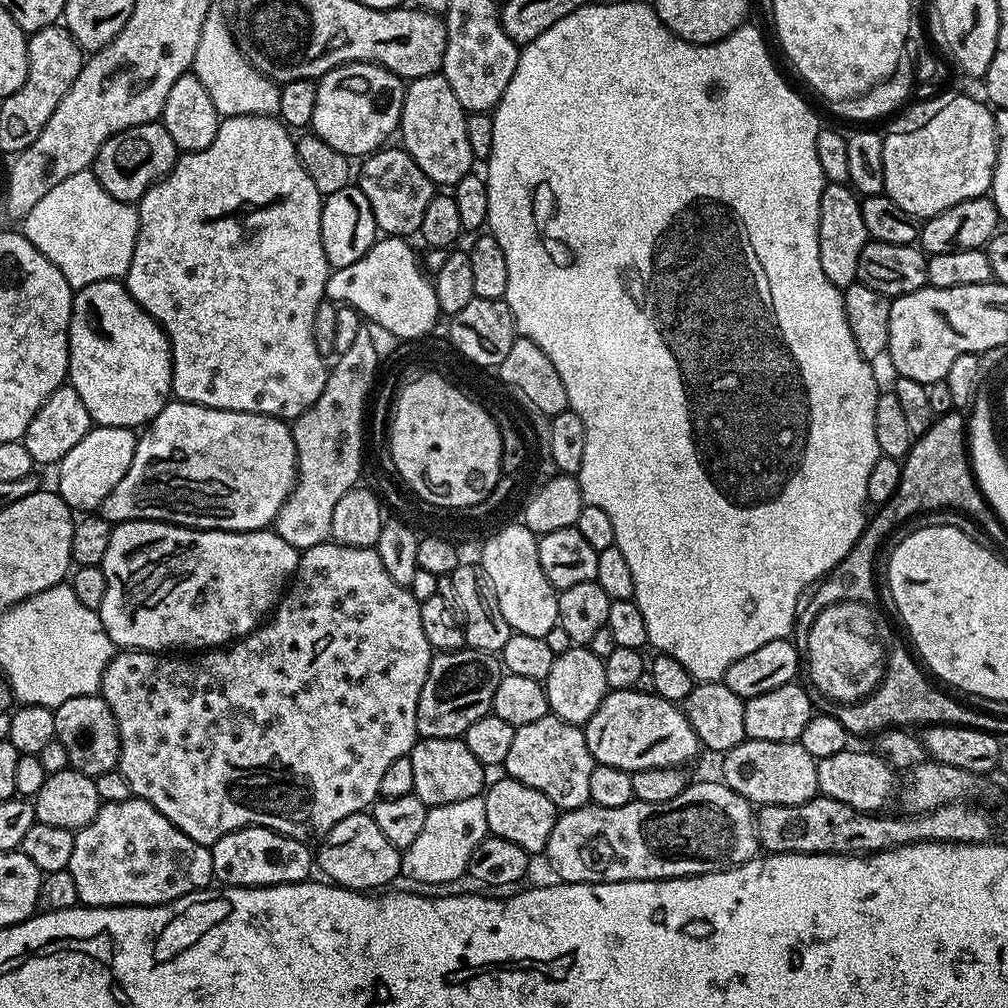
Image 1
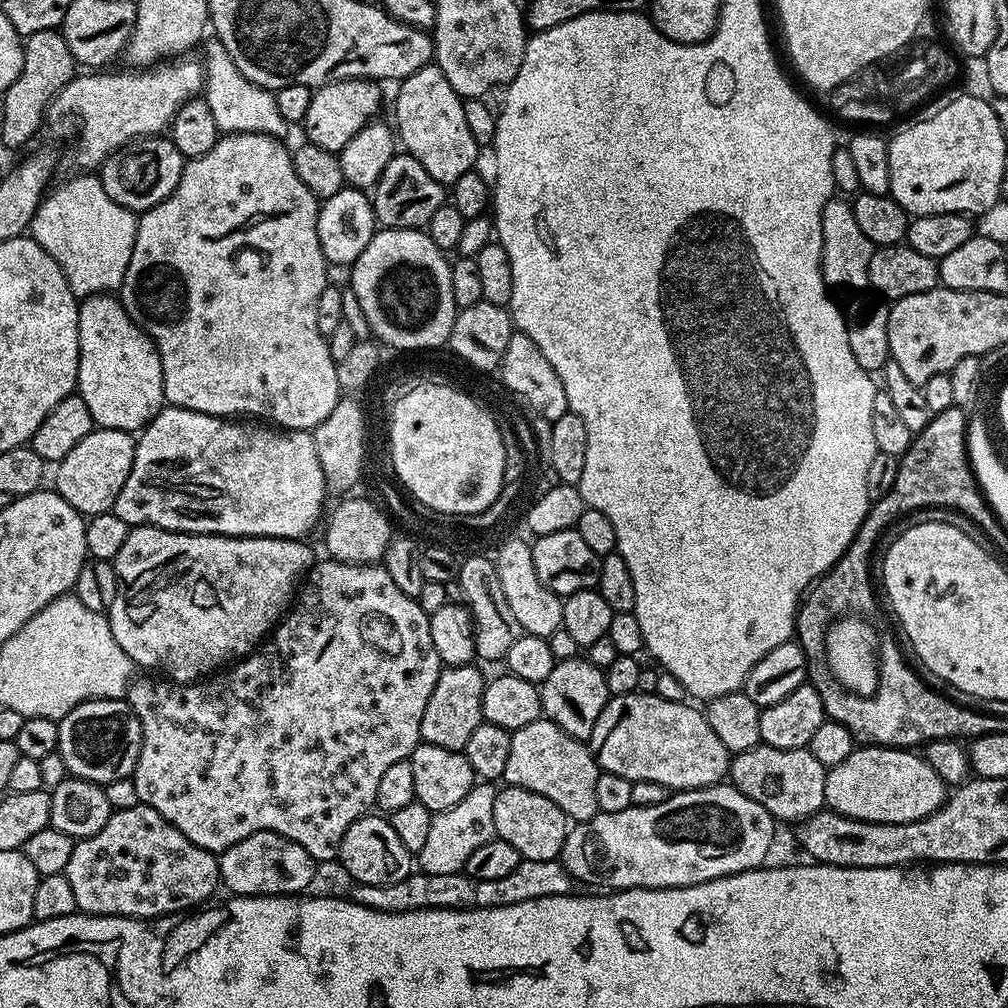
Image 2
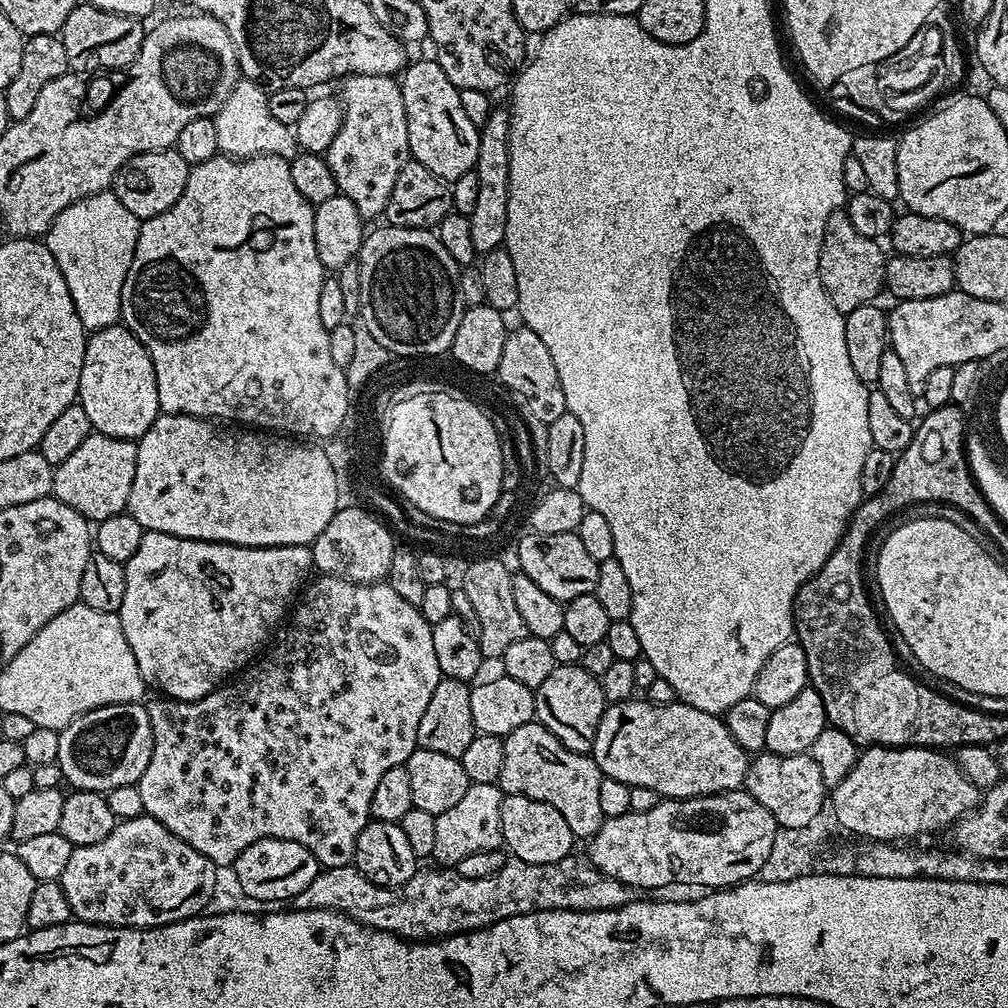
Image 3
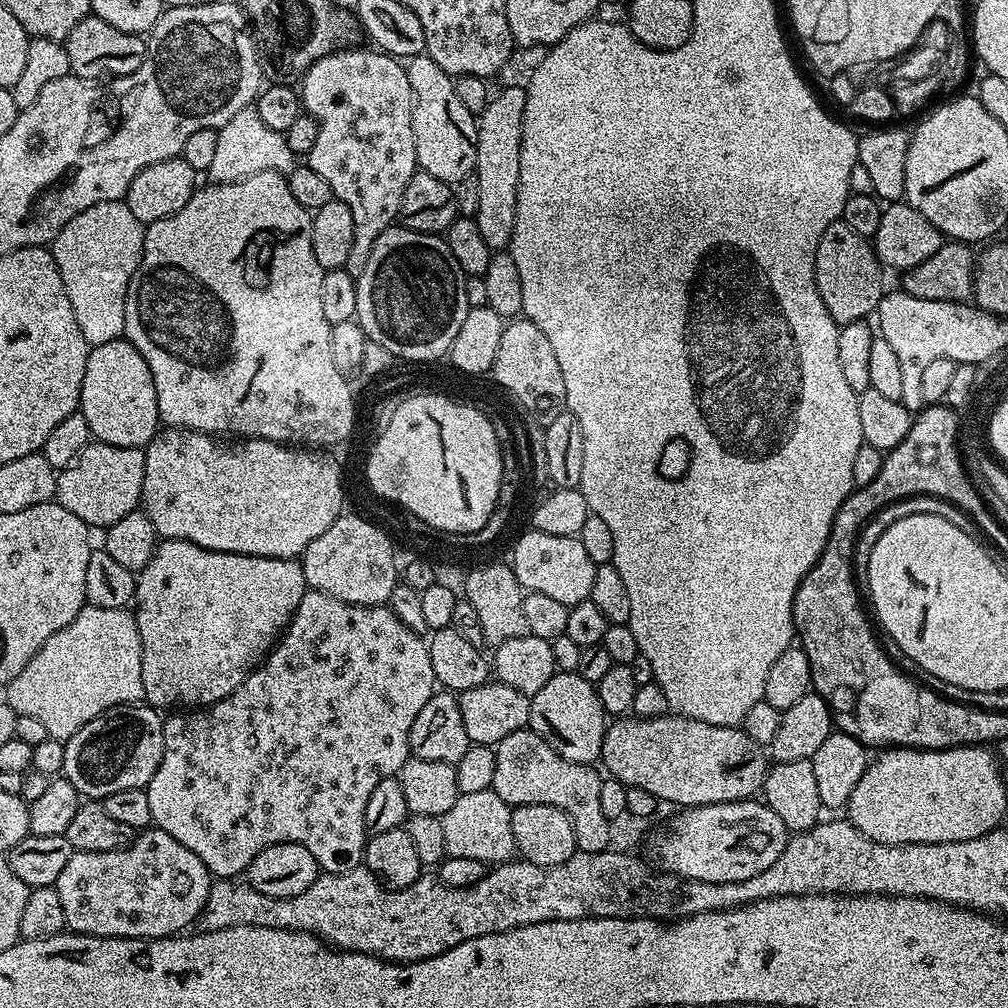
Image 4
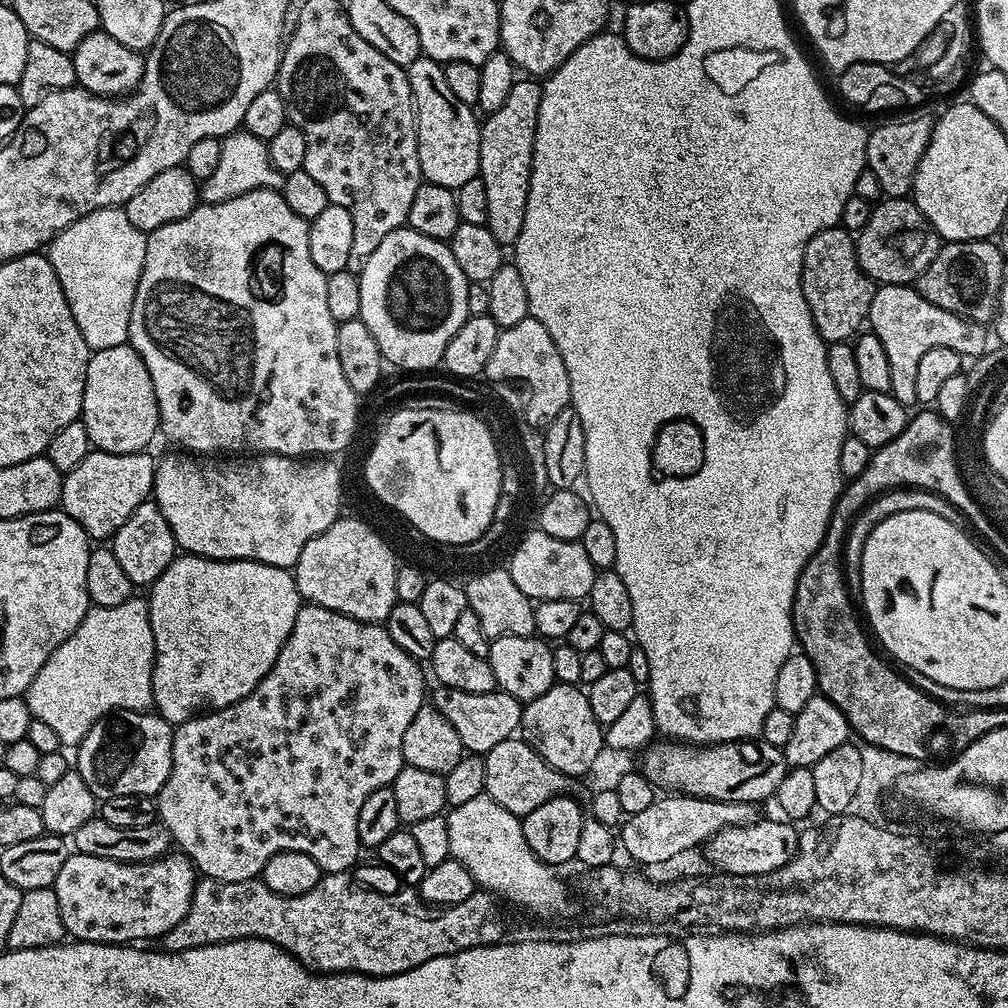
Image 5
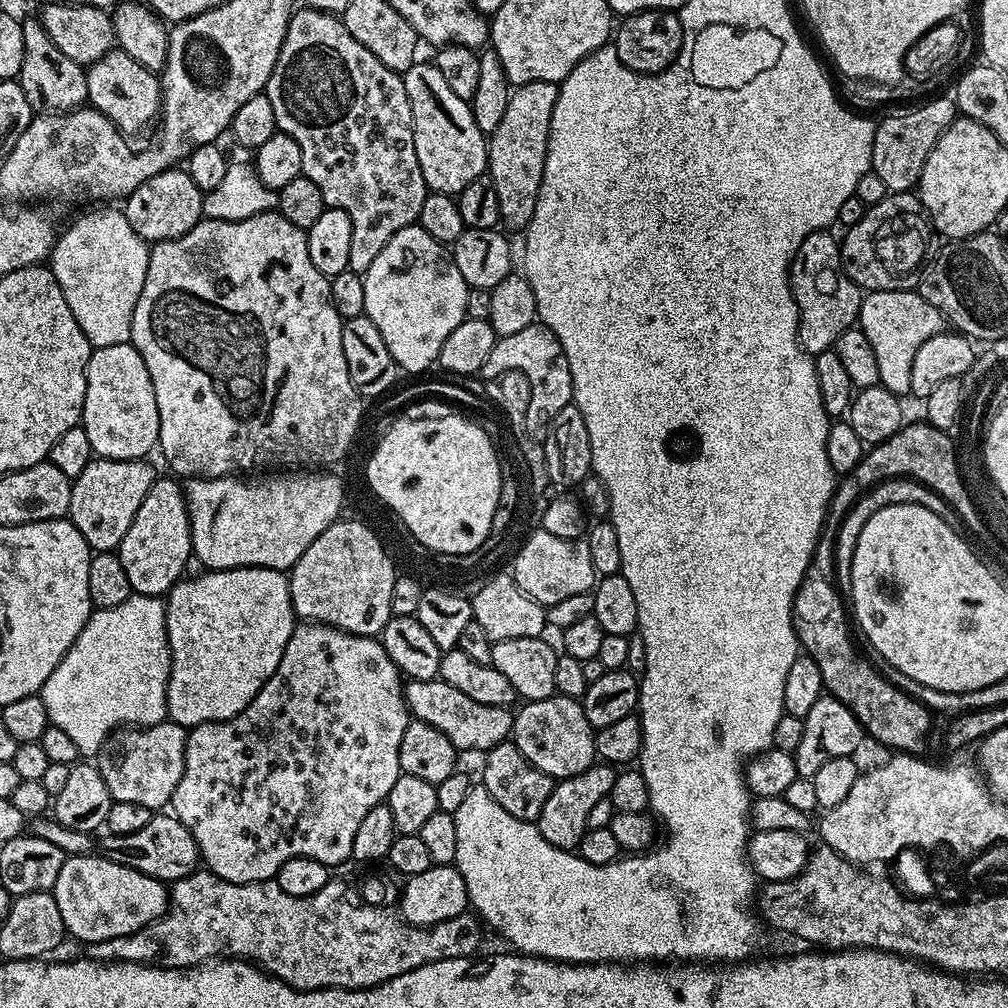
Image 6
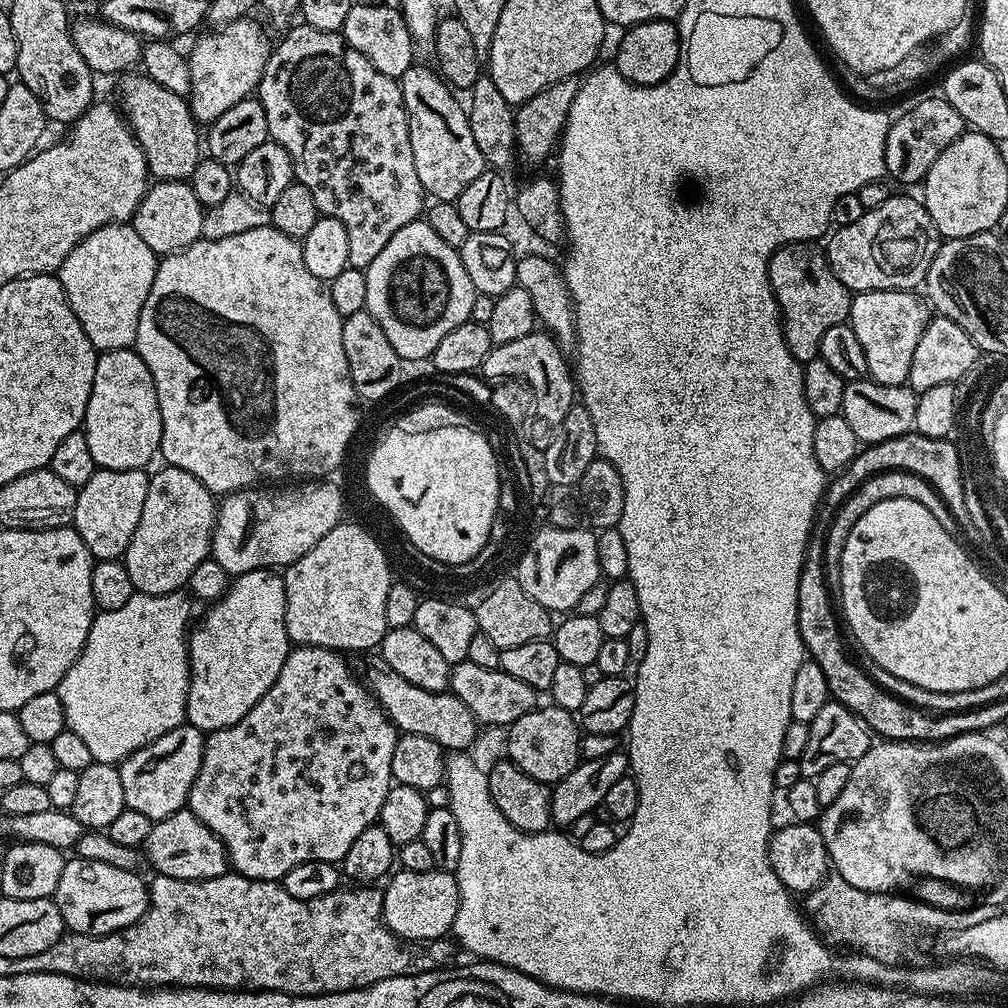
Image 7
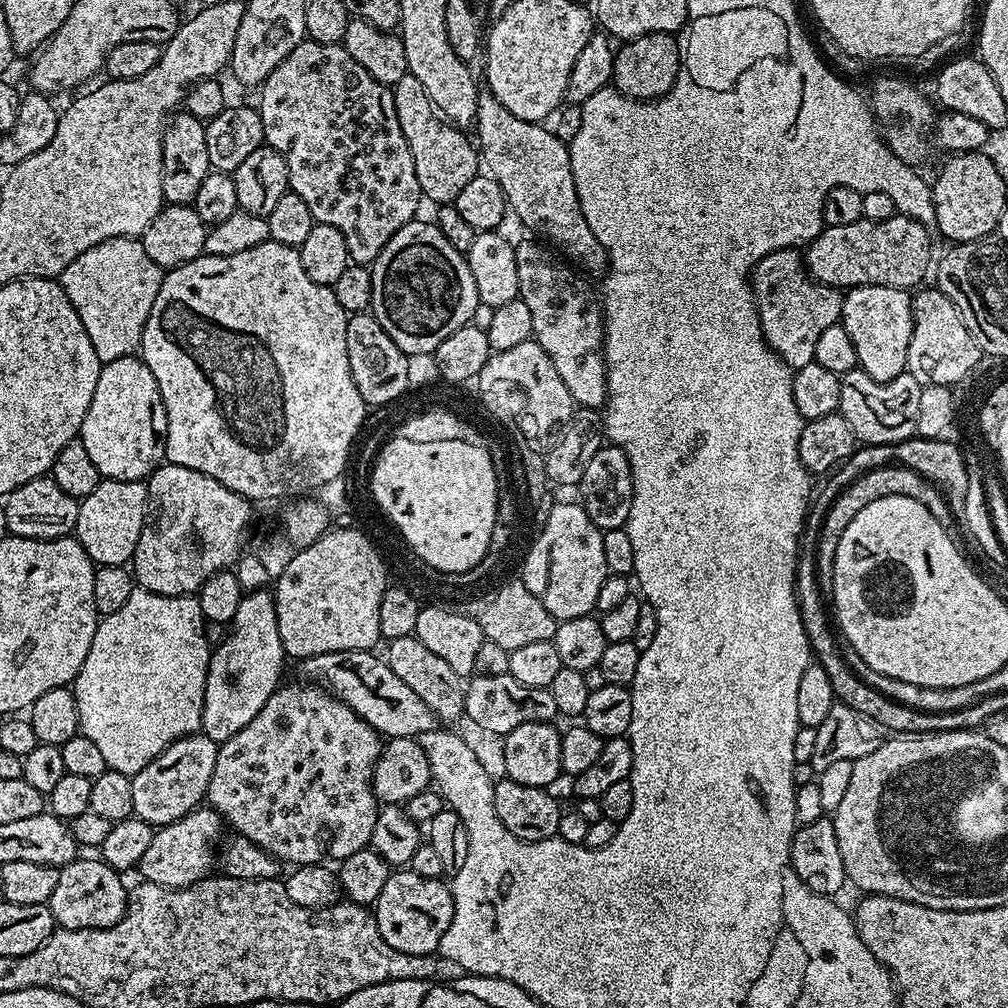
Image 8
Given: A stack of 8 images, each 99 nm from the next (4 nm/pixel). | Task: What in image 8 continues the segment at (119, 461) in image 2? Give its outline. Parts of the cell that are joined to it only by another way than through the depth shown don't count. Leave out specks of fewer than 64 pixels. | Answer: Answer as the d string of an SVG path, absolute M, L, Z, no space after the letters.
M101 479L90 494L80 500L74 539L96 566L121 566L131 561L149 511L148 485L144 480Z

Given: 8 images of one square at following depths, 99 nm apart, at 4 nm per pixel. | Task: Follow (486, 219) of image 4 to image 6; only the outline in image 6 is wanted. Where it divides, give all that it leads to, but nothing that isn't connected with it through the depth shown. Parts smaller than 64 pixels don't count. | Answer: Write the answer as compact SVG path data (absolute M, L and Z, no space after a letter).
M530 82L517 85L510 94L500 124L488 136L487 175L497 191L501 223L514 230L525 229L533 217L545 169L546 146L549 144L550 115L557 102L559 85Z

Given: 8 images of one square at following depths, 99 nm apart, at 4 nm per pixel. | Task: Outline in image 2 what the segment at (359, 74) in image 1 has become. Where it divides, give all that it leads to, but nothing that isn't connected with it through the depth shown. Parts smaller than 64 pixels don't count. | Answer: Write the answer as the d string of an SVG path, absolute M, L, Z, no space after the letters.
M335 80L333 84L323 84L315 89L310 102L310 110L306 110L306 118L302 122L302 129L307 143L322 146L322 150L330 150L339 154L367 124L373 123L376 111L380 108L379 83L370 80Z

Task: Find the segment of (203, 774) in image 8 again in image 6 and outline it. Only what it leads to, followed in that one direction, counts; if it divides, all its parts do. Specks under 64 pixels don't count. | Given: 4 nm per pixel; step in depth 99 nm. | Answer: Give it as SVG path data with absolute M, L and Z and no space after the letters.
M171 722L149 728L121 726L109 732L94 763L113 801L138 802L153 810L163 809L160 808L163 804L164 807L171 805L178 778L182 778L188 734L189 729Z

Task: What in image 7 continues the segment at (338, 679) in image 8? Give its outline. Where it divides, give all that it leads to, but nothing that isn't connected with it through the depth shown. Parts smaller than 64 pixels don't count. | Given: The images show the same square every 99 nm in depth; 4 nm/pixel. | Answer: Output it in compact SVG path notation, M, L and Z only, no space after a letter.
M372 654L368 658L364 664L365 677L363 676L366 687L376 697L380 708L396 729L401 733L422 734L422 738L434 738L434 742L441 744L445 750L471 749L478 735L478 722L474 714L470 714L470 709L466 707L466 702L462 702L462 698L458 698L450 690L422 690L422 686L406 682L406 678L402 678L402 674L398 674L381 660L379 655Z

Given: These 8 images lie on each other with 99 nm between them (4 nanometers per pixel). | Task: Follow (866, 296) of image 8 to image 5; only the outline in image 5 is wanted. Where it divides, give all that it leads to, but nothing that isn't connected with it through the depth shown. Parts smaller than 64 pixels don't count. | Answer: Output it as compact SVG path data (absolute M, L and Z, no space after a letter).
M881 284L877 287L874 298L870 302L868 311L867 327L882 342L886 350L886 359L890 362L890 392L899 404L912 406L916 404L914 394L914 378L918 371L918 361L930 350L937 346L946 346L946 350L954 350L962 358L977 358L990 348L985 325L978 324L974 320L967 320L958 314L950 314L950 310L942 310L942 306L934 306L934 302L926 302L922 294L915 287L907 284Z

